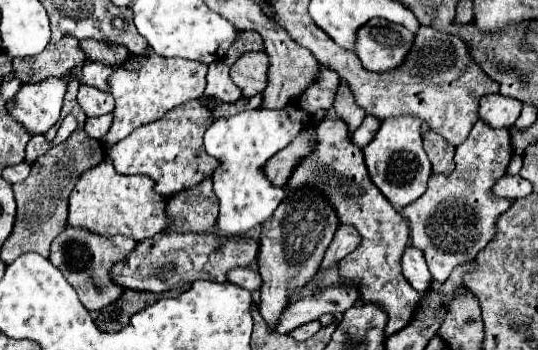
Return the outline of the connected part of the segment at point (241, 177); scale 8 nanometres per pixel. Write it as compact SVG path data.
M289 103L281 111L253 109L215 119L215 123L205 131L205 151L219 161L219 167L213 171L213 191L221 203L217 235L231 237L245 233L251 227L263 225L263 221L273 215L285 191L265 177L265 163L289 145L307 123L309 115L297 103Z

